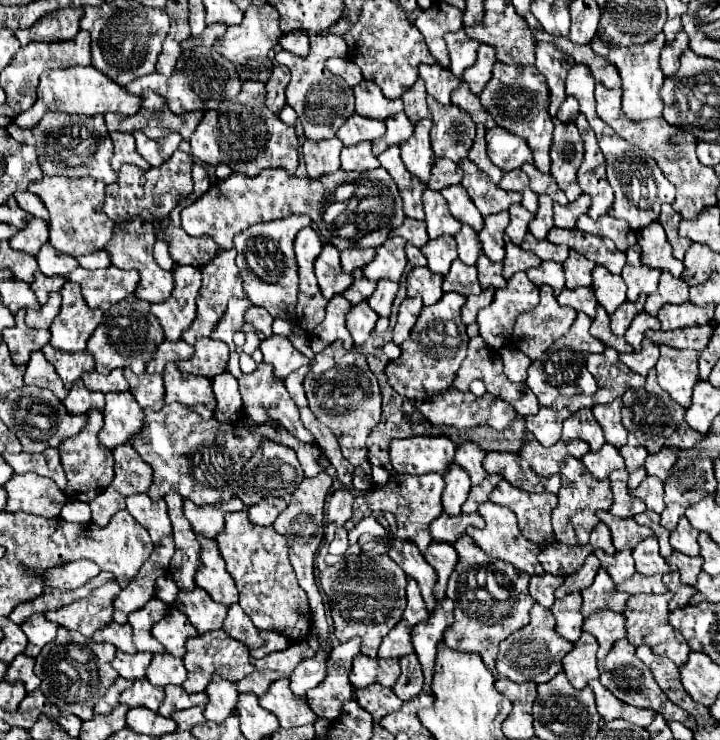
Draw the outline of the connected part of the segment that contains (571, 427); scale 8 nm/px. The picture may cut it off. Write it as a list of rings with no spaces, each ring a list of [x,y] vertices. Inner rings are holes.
[[[578,409],[564,421],[562,439],[576,439],[576,437],[584,439],[592,451],[598,451],[606,443],[602,427],[598,425],[590,409]]]

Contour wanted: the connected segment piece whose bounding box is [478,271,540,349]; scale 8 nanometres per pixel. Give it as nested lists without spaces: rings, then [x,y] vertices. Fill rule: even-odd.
[[[516,273],[508,279],[504,289],[496,289],[494,301],[480,309],[478,325],[480,335],[492,349],[502,349],[512,339],[512,327],[516,323],[516,315],[534,309],[540,301],[538,287],[530,283],[526,273]]]

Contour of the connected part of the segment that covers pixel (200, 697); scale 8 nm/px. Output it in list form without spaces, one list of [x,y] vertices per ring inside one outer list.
[[[166,685],[164,691],[166,691],[166,697],[164,697],[162,705],[158,707],[158,713],[164,717],[170,717],[178,709],[206,705],[206,693],[186,693],[178,685]]]

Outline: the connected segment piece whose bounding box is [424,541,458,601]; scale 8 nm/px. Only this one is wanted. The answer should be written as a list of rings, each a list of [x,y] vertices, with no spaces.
[[[432,541],[430,547],[424,551],[424,559],[434,567],[436,575],[438,575],[438,583],[434,587],[434,597],[438,601],[442,601],[446,595],[446,585],[448,585],[448,577],[450,571],[454,571],[458,557],[456,557],[456,549],[450,543],[438,543]]]

